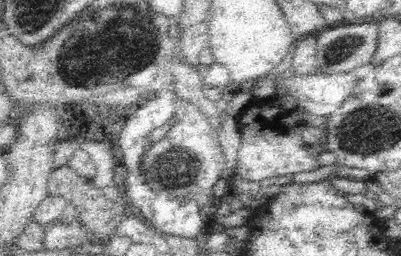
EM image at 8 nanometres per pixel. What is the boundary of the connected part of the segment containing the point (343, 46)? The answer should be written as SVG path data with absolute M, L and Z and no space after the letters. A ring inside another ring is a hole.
M331 18L324 28L316 33L315 63L317 69L324 74L348 73L360 70L366 63L372 61L377 51L377 31L379 23L345 24Z

